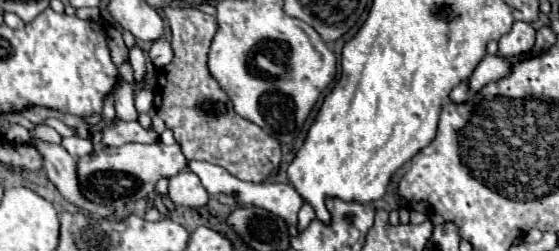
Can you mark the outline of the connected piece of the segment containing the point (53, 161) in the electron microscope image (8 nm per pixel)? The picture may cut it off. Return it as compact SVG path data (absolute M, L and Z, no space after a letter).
M32 141L32 145L40 151L44 159L44 171L48 179L58 187L58 191L68 201L90 211L94 217L112 215L110 207L96 207L96 203L88 203L88 199L80 195L80 189L76 187L76 159L62 145L54 145L46 141Z

